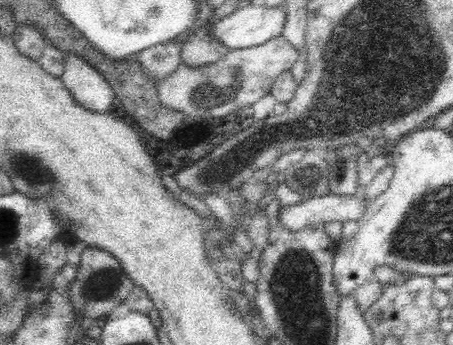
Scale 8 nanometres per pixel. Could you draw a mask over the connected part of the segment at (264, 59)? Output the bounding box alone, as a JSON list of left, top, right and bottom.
[155,34,299,120]

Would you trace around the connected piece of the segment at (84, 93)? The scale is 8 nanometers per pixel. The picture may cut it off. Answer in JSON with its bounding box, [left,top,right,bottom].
[61,52,115,112]

